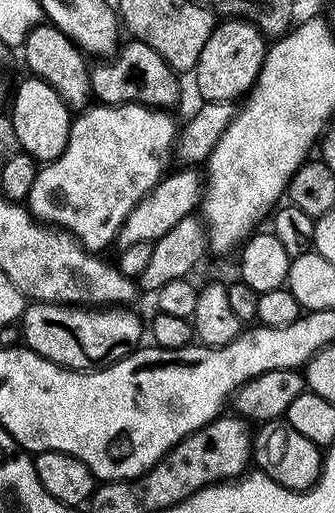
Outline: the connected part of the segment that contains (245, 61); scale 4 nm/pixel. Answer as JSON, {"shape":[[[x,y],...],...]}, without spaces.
{"shape":[[[226,18],[215,27],[214,33],[204,42],[204,50],[200,50],[200,62],[195,66],[192,79],[196,82],[196,88],[205,102],[231,103],[240,96],[243,97],[257,82],[262,69],[262,63],[266,57],[268,47],[267,37],[262,35],[254,24],[245,18]]]}

